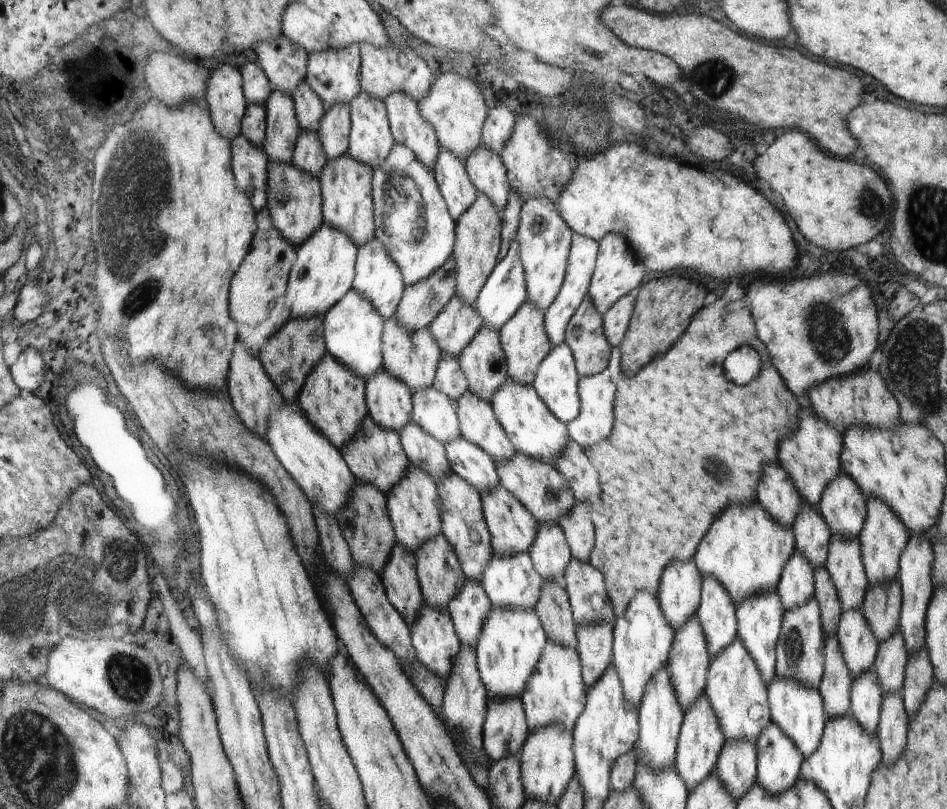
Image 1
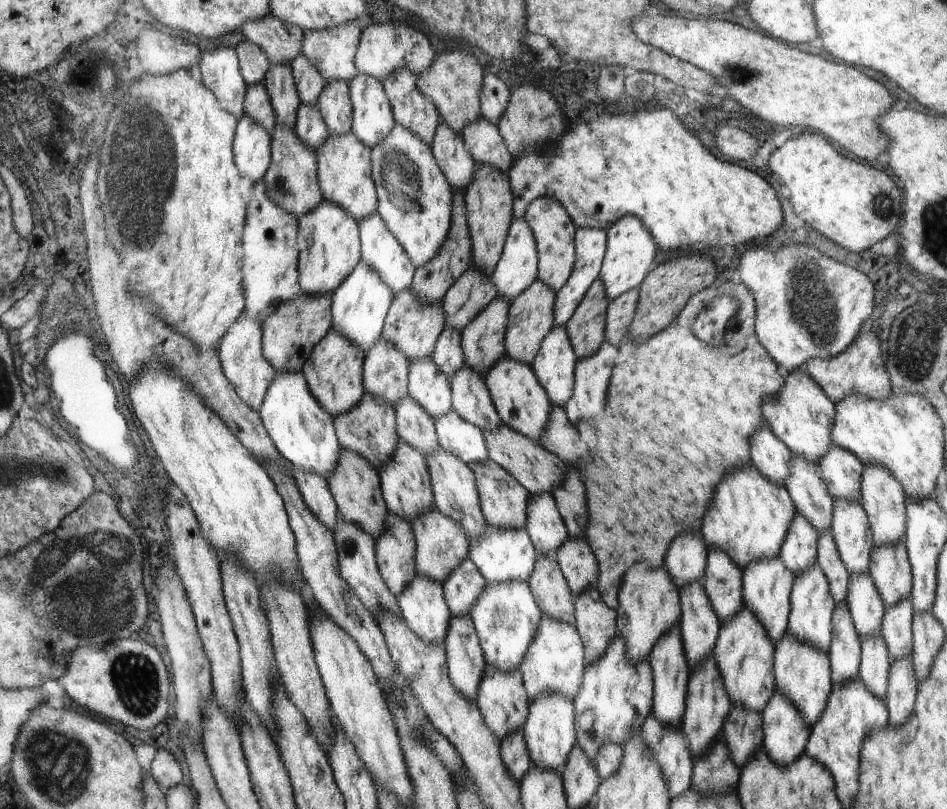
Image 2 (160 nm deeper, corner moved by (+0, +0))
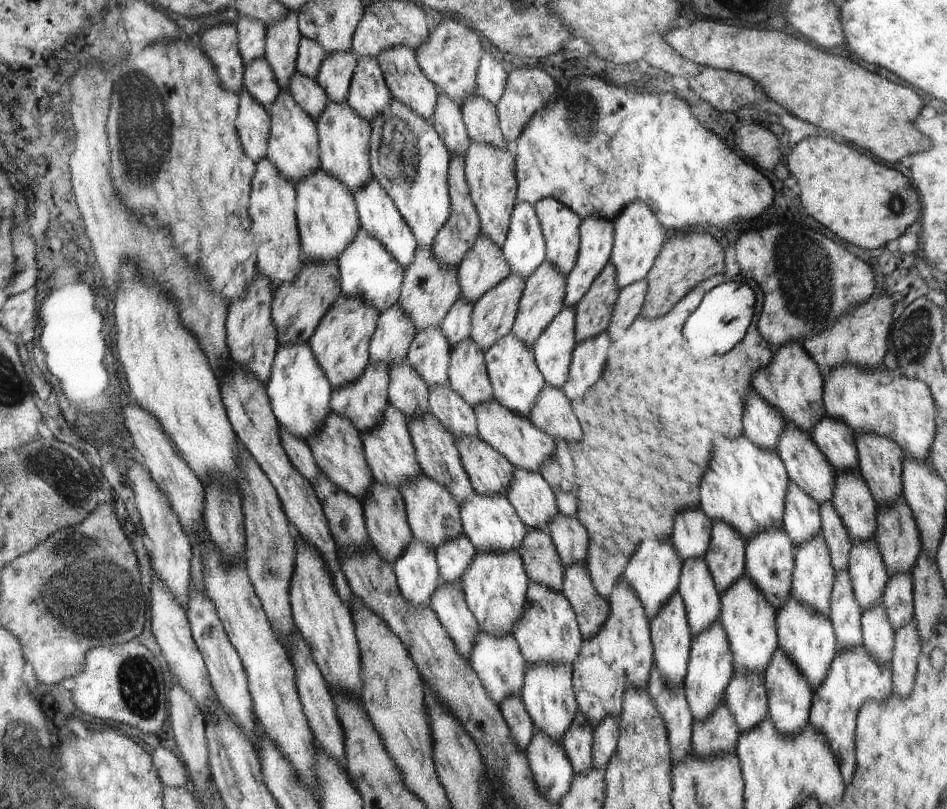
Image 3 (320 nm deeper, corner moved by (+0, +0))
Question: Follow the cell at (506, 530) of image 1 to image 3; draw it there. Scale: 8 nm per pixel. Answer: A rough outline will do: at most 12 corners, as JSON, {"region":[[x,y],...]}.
{"region":[[478,433],[456,444],[476,493],[505,495],[516,466]]}

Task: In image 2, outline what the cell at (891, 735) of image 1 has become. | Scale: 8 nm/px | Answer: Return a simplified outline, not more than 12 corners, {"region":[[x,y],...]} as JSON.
{"region":[[911,652],[892,660],[884,698],[890,726],[904,722],[919,687]]}

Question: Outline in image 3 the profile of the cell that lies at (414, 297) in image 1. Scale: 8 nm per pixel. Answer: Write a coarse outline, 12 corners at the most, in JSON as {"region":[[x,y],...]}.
{"region":[[450,153],[450,216],[434,237],[435,257],[456,267],[482,222],[471,199],[466,161]]}

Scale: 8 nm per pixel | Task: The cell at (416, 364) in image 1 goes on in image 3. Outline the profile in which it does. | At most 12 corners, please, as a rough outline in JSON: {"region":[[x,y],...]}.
{"region":[[418,245],[399,305],[417,332],[442,325],[462,294],[456,267]]}

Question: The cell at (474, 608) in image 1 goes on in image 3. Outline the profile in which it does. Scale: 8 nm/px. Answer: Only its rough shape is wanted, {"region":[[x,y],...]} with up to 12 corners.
{"region":[[465,534],[438,547],[442,582],[461,582],[475,556]]}

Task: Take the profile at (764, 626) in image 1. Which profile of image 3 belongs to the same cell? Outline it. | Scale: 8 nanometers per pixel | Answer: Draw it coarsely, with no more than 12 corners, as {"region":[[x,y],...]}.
{"region":[[783,526],[747,540],[747,575],[776,609],[793,588]]}

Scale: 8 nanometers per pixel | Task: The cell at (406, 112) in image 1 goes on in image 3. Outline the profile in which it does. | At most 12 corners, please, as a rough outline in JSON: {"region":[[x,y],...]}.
{"region":[[412,47],[375,56],[391,95],[430,119],[439,95]]}

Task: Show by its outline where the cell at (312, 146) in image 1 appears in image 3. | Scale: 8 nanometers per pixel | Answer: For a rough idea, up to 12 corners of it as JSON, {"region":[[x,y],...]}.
{"region":[[297,68],[287,90],[314,120],[329,96]]}

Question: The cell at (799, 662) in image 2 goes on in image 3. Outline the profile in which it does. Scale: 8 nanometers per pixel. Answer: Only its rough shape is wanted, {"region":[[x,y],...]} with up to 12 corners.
{"region":[[792,597],[779,647],[813,692],[838,652],[829,617]]}

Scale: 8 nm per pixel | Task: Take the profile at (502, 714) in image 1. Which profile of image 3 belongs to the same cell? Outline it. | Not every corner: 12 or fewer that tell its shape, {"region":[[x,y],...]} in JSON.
{"region":[[477,632],[469,663],[499,702],[520,694],[527,662],[510,635]]}

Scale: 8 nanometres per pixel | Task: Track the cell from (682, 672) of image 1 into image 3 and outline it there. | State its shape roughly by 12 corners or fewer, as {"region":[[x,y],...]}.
{"region":[[705,558],[683,561],[678,591],[692,638],[722,615]]}

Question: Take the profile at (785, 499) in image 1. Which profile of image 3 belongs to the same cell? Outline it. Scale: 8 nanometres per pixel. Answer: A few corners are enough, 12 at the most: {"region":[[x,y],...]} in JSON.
{"region":[[751,386],[744,435],[774,449],[786,423],[781,410]]}

